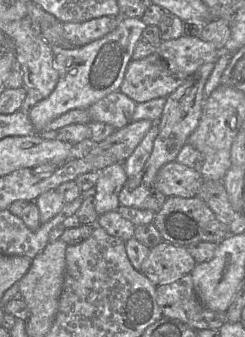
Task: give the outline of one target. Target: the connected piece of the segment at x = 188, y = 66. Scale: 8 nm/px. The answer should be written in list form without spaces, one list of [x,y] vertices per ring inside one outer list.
[[[182,35],[180,38],[162,41],[156,54],[167,64],[171,73],[183,81],[206,63],[216,61],[218,50],[199,37]]]

